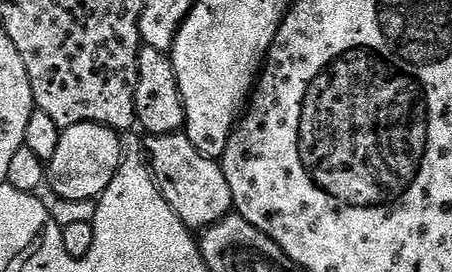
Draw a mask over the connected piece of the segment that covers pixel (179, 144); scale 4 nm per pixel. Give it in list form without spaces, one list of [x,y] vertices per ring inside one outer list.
[[[185,132],[169,133],[159,137],[147,136],[146,157],[149,172],[154,174],[154,184],[164,195],[168,207],[191,231],[205,231],[220,219],[231,216],[234,209],[232,187],[224,179],[221,164],[215,158],[205,157],[186,137]]]

